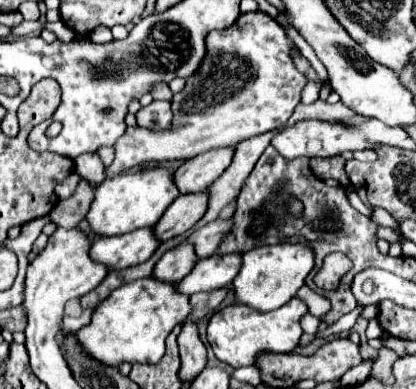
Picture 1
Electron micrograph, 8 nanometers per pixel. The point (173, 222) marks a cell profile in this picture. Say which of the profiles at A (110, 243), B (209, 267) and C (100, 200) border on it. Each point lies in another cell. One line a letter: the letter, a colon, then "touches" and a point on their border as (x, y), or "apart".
A: touches (154, 235)
B: apart
C: touches (165, 210)

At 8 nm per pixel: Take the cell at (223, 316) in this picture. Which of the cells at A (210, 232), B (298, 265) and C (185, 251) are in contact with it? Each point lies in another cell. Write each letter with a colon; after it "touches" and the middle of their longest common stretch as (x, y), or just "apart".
A: apart
B: touches (264, 311)
C: apart

